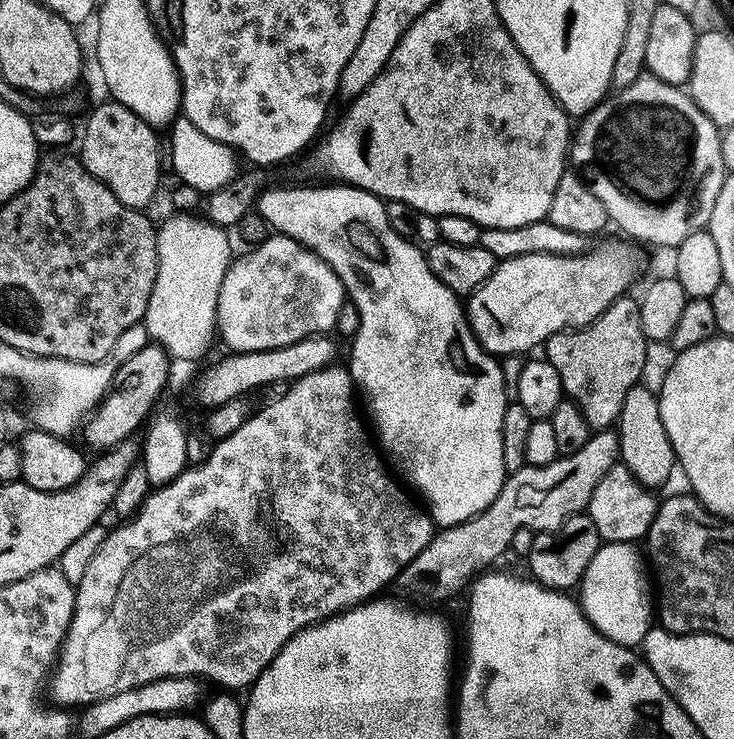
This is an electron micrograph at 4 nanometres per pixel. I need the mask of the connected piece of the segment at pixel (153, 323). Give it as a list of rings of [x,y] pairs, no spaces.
[[[188,212],[171,214],[157,227],[158,270],[142,324],[147,337],[163,345],[175,361],[194,362],[207,352],[212,340],[215,341],[218,294],[221,292],[222,278],[234,258],[234,251],[232,252],[229,231],[225,227],[217,226],[204,218],[198,220]]]

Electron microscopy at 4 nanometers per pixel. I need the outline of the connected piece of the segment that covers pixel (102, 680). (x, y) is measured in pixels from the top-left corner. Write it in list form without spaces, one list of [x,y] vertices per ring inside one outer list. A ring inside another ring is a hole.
[[[329,366],[329,367],[327,367],[327,368],[323,368],[323,369],[322,369],[322,370],[314,370],[314,372],[313,372],[313,373],[312,373],[312,374],[306,374],[306,375],[305,375],[305,376],[303,376],[303,377],[302,377],[302,378],[298,378],[298,379],[297,379],[297,380],[293,380],[293,381],[291,381],[291,383],[289,383],[289,384],[288,384],[288,385],[287,385],[287,387],[285,387],[285,388],[284,388],[284,389],[283,389],[283,391],[284,391],[284,390],[285,390],[285,392],[284,392],[284,393],[282,393],[282,394],[281,394],[281,396],[280,396],[280,397],[278,397],[278,398],[277,398],[277,400],[272,400],[272,401],[270,401],[270,402],[269,402],[269,404],[268,404],[268,405],[266,405],[266,406],[265,406],[265,408],[260,408],[260,409],[258,409],[258,410],[257,410],[257,412],[256,412],[256,409],[255,409],[255,411],[253,411],[253,412],[252,412],[252,413],[251,413],[251,415],[249,415],[249,418],[248,418],[248,420],[247,420],[247,421],[246,421],[246,422],[242,422],[242,426],[238,426],[238,430],[234,430],[234,434],[230,434],[230,435],[229,435],[229,436],[227,436],[227,438],[225,438],[225,440],[218,440],[218,441],[215,441],[215,443],[213,443],[213,444],[212,444],[212,445],[211,445],[211,446],[212,446],[212,447],[213,447],[213,448],[210,448],[210,451],[209,451],[209,452],[208,452],[208,453],[207,453],[207,455],[205,455],[205,457],[204,457],[204,459],[203,459],[203,460],[201,460],[201,461],[199,461],[199,462],[196,462],[196,463],[193,463],[193,464],[192,464],[192,465],[191,465],[191,466],[189,466],[189,467],[187,467],[187,468],[185,468],[185,469],[184,469],[184,471],[183,471],[183,472],[181,472],[181,473],[180,473],[180,476],[179,476],[179,477],[178,477],[178,478],[174,478],[174,479],[173,479],[173,480],[171,480],[171,481],[170,481],[170,482],[169,482],[169,484],[161,484],[161,485],[159,485],[159,487],[157,487],[157,488],[156,488],[156,489],[155,489],[155,490],[152,490],[152,493],[150,493],[150,494],[149,494],[149,496],[148,496],[148,497],[146,497],[146,498],[145,498],[145,500],[144,500],[144,501],[142,501],[142,502],[141,502],[141,504],[140,504],[140,509],[138,509],[138,510],[137,510],[137,512],[136,512],[136,517],[134,517],[134,518],[133,518],[133,520],[128,520],[128,521],[126,521],[126,522],[125,522],[125,524],[120,524],[120,525],[118,525],[118,526],[117,526],[117,528],[116,528],[116,529],[114,529],[114,530],[113,530],[113,532],[112,532],[112,533],[110,533],[110,534],[109,534],[109,536],[108,536],[108,537],[106,537],[106,538],[105,538],[105,540],[104,540],[104,541],[102,541],[102,542],[101,542],[101,544],[100,544],[100,545],[98,545],[98,546],[97,546],[97,548],[96,548],[96,553],[94,553],[94,554],[93,554],[93,556],[92,556],[92,557],[90,557],[90,558],[89,558],[89,560],[88,560],[88,565],[86,565],[86,566],[85,566],[85,568],[84,568],[84,573],[82,573],[82,574],[81,574],[81,576],[80,576],[80,584],[79,584],[79,580],[78,580],[78,583],[77,583],[77,584],[76,584],[76,585],[75,585],[75,589],[76,589],[76,605],[75,605],[75,606],[74,606],[74,614],[73,614],[73,615],[72,615],[72,621],[71,621],[71,622],[70,622],[70,626],[69,626],[69,627],[68,627],[68,633],[67,633],[67,634],[66,634],[66,638],[65,638],[65,639],[64,639],[64,645],[63,645],[63,646],[61,646],[61,648],[60,648],[60,655],[59,655],[59,656],[57,656],[57,657],[56,657],[56,666],[55,666],[55,668],[53,668],[53,669],[51,669],[51,672],[50,672],[50,696],[51,696],[51,692],[52,692],[52,696],[53,696],[53,698],[54,698],[54,699],[56,699],[56,700],[53,700],[53,701],[55,701],[55,703],[56,703],[56,704],[57,704],[57,705],[60,705],[60,706],[72,706],[72,705],[68,705],[68,704],[80,704],[80,705],[79,705],[79,706],[87,706],[87,705],[89,705],[89,704],[93,704],[93,703],[94,703],[94,702],[98,702],[98,701],[99,701],[99,700],[101,700],[101,699],[102,699],[102,698],[110,698],[110,697],[111,697],[111,696],[113,696],[113,695],[114,695],[114,694],[118,694],[118,693],[119,693],[119,692],[121,692],[121,691],[122,691],[122,690],[134,690],[134,689],[135,689],[135,688],[137,688],[137,687],[138,687],[138,686],[146,686],[146,685],[147,685],[147,684],[149,684],[149,683],[150,683],[150,682],[158,682],[158,681],[159,681],[159,680],[161,680],[161,679],[162,679],[162,678],[182,678],[182,677],[183,677],[183,676],[194,676],[194,677],[196,677],[196,679],[197,679],[197,680],[199,680],[199,681],[201,681],[201,682],[207,682],[207,680],[209,680],[209,682],[210,682],[210,683],[212,683],[212,684],[221,684],[221,686],[219,686],[219,687],[220,687],[220,688],[221,688],[221,689],[224,689],[224,690],[236,690],[236,689],[234,689],[234,688],[244,688],[244,689],[243,689],[243,690],[248,690],[248,689],[251,689],[251,687],[252,687],[252,684],[253,684],[253,683],[254,683],[254,681],[256,681],[256,679],[257,679],[257,678],[259,678],[259,677],[260,677],[260,675],[261,675],[261,674],[262,674],[262,670],[266,670],[266,666],[267,666],[267,665],[268,665],[268,663],[270,663],[270,662],[271,662],[271,660],[273,660],[273,659],[274,659],[274,657],[275,657],[275,656],[276,656],[276,655],[277,655],[277,654],[278,654],[278,650],[282,650],[282,646],[286,646],[286,642],[290,642],[290,638],[294,638],[294,634],[298,634],[298,633],[299,633],[299,632],[301,632],[301,630],[302,630],[302,629],[303,629],[303,628],[309,628],[309,626],[310,626],[310,625],[312,625],[312,624],[319,624],[319,623],[320,623],[320,621],[322,621],[322,620],[327,620],[327,619],[328,619],[328,617],[329,617],[329,616],[337,616],[337,615],[338,615],[338,614],[339,614],[339,612],[344,612],[344,611],[345,611],[345,610],[347,610],[347,608],[354,608],[354,607],[356,607],[356,605],[357,605],[357,604],[362,604],[362,603],[364,603],[364,601],[365,601],[365,600],[371,600],[371,599],[373,599],[373,597],[375,597],[375,596],[376,596],[376,595],[377,595],[377,594],[380,594],[380,593],[383,593],[383,592],[380,592],[380,591],[382,591],[382,590],[383,590],[383,588],[384,588],[384,587],[386,587],[386,586],[387,586],[387,584],[389,584],[389,585],[391,585],[391,584],[392,584],[392,583],[393,583],[393,581],[395,581],[395,579],[396,579],[396,577],[397,577],[397,576],[399,576],[399,575],[400,575],[400,572],[401,572],[401,571],[402,571],[402,569],[403,569],[403,568],[405,568],[405,566],[406,566],[406,565],[408,565],[408,564],[409,564],[409,563],[410,563],[410,562],[414,562],[414,558],[418,558],[418,554],[422,554],[422,550],[423,550],[423,549],[424,549],[424,547],[426,547],[426,546],[427,546],[427,544],[429,544],[429,543],[430,543],[430,542],[431,542],[431,541],[432,541],[432,538],[433,538],[433,535],[434,535],[434,525],[433,525],[433,522],[432,522],[432,518],[431,518],[431,516],[429,516],[429,515],[428,515],[428,513],[427,513],[427,511],[425,511],[425,509],[424,509],[424,508],[423,508],[423,507],[421,507],[421,505],[420,505],[420,508],[419,508],[419,506],[418,506],[418,505],[416,505],[416,504],[415,504],[415,502],[414,502],[414,501],[412,501],[412,500],[411,500],[411,498],[410,498],[410,497],[408,497],[408,496],[407,496],[407,494],[406,494],[406,493],[404,493],[404,492],[403,492],[403,490],[402,490],[402,489],[400,489],[400,488],[399,488],[399,486],[398,486],[398,485],[396,485],[396,484],[395,484],[395,482],[394,482],[394,481],[392,481],[392,476],[393,476],[393,473],[392,473],[392,472],[391,472],[391,471],[389,471],[389,469],[388,469],[388,468],[387,468],[387,467],[386,467],[386,464],[385,464],[385,461],[384,461],[384,460],[383,460],[383,459],[382,459],[382,456],[381,456],[381,453],[380,453],[380,452],[379,452],[379,451],[378,451],[378,448],[377,448],[377,445],[376,445],[376,444],[375,444],[375,443],[374,443],[374,440],[373,440],[373,437],[372,437],[372,436],[371,436],[371,435],[370,435],[370,432],[369,432],[369,429],[368,429],[368,428],[367,428],[367,427],[366,427],[366,424],[365,424],[365,428],[366,428],[366,429],[364,429],[364,424],[363,424],[363,422],[362,422],[362,421],[360,421],[360,416],[359,416],[359,414],[358,414],[358,413],[356,413],[356,400],[357,400],[357,397],[356,397],[356,396],[355,396],[355,395],[354,395],[354,385],[353,385],[353,383],[352,383],[352,375],[351,375],[351,374],[350,374],[350,373],[348,373],[348,370],[347,370],[347,367],[344,367],[344,366]]]

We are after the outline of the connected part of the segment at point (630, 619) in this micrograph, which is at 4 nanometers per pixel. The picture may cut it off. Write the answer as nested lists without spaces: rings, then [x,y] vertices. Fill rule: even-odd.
[[[632,542],[627,544],[601,543],[589,565],[586,566],[583,579],[578,584],[578,591],[580,590],[578,603],[580,609],[584,611],[585,618],[606,638],[629,646],[643,645],[646,634],[654,626],[654,592],[650,587],[649,577],[648,580],[644,577],[646,564],[642,559],[641,549],[639,552],[636,548],[639,547]]]

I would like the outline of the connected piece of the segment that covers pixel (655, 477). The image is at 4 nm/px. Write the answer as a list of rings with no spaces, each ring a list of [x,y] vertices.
[[[647,383],[635,384],[627,392],[622,401],[622,410],[618,421],[618,435],[620,437],[620,460],[638,482],[647,488],[659,490],[672,476],[672,471],[677,471],[678,465],[674,446],[670,446],[670,438],[666,434],[666,426],[662,426],[662,410],[660,397],[646,386]]]

